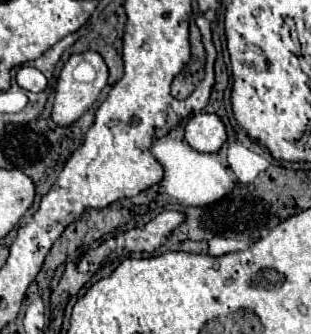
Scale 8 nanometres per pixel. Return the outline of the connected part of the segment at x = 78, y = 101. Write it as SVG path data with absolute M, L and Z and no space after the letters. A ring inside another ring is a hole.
M91 50L91 52L83 52L83 54L73 54L65 62L65 66L59 74L59 80L57 80L55 104L53 104L53 114L51 114L55 124L71 124L79 116L83 116L93 106L95 98L99 96L99 92L107 84L107 76L109 76L109 70L107 70L107 64L105 64L105 60L101 58L99 52ZM81 60L91 62L97 70L97 78L89 84L77 82L71 74L73 68Z

